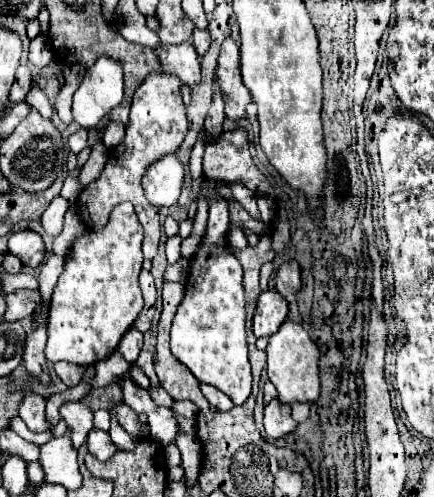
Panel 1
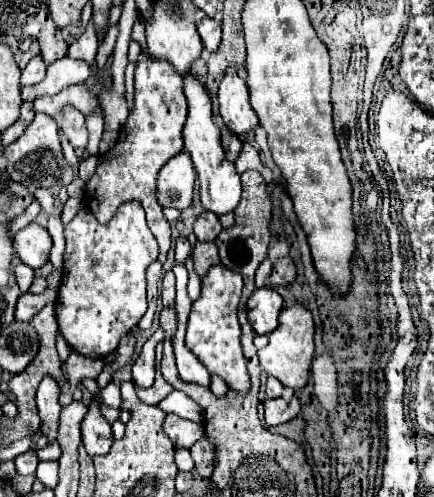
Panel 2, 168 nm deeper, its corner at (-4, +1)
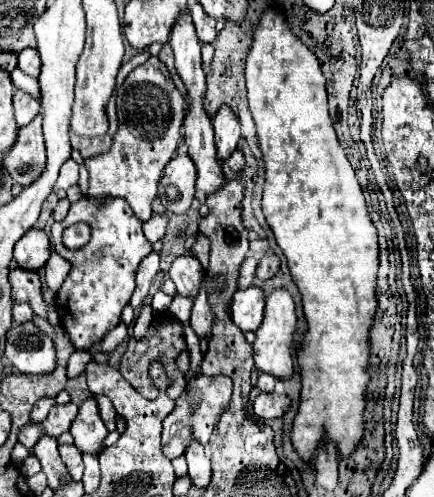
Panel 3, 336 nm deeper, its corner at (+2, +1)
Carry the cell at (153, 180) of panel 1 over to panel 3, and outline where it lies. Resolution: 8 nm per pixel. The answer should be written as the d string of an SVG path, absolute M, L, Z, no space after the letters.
M186 151L174 155L158 183L158 201L168 213L186 213L196 193L196 167Z

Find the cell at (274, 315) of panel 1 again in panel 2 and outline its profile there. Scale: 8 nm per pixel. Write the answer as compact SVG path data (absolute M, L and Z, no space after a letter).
M268 287L256 289L246 301L246 313L252 329L258 335L274 331L278 327L278 315L282 311L282 297Z

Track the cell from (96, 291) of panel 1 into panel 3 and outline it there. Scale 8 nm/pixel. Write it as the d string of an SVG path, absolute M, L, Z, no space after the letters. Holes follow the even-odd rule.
M82 197L70 207L64 221L52 225L52 241L56 253L72 263L68 277L56 293L54 307L72 345L78 351L88 351L120 323L122 309L130 303L136 285L136 269L140 261L150 255L152 243L144 237L140 219L132 213L130 205L124 199L110 199L106 207L100 207L92 197ZM78 221L90 223L92 239L82 249L72 251L64 247L62 231Z

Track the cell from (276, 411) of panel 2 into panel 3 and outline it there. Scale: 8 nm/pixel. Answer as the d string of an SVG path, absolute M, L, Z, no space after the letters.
M258 393L254 399L254 413L260 419L276 419L282 417L290 407L288 395L276 395L276 393Z

